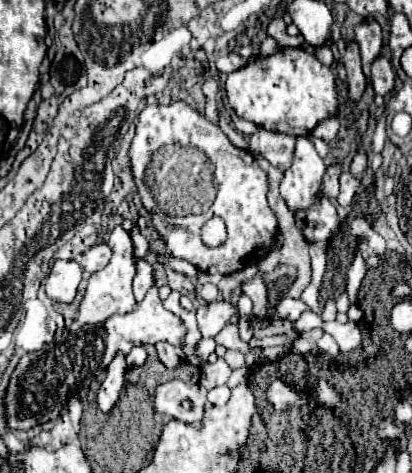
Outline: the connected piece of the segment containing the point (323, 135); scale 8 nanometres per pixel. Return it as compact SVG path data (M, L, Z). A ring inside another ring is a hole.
M327 118L327 120L323 120L315 130L313 130L313 136L315 138L321 138L321 140L325 140L325 142L331 142L331 140L335 140L335 136L337 136L337 132L339 132L339 118Z

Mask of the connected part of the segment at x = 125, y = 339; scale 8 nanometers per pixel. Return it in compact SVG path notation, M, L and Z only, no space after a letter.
M149 290L141 304L133 312L123 316L111 316L101 324L83 326L79 332L67 336L61 344L47 344L37 352L29 352L19 358L7 392L5 392L5 422L9 430L29 430L37 424L55 420L67 406L71 396L77 396L79 388L89 388L91 380L101 376L109 362L121 352L127 356L133 346L157 344L167 340L169 344L181 346L185 328L181 320L167 312L157 296L157 290Z

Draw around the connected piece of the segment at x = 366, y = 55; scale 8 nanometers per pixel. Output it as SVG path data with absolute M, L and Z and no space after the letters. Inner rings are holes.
M375 20L359 24L355 28L355 42L359 44L359 50L361 50L363 74L367 76L367 84L371 86L371 64L381 56L381 50L383 50L383 36L381 36L379 24Z

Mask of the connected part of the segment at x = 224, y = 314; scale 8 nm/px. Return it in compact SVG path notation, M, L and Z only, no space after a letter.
M211 302L211 304L199 306L197 322L203 338L215 338L221 332L221 328L231 320L233 314L235 314L235 308L227 302Z

